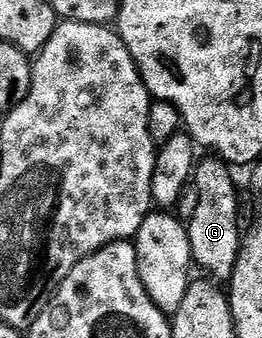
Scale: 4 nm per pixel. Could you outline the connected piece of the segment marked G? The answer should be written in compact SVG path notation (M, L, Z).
M208 155L208 158L195 166L192 177L192 183L196 185L198 193L194 215L187 224L193 262L213 278L231 278L242 244L240 197L231 172L233 173L233 170L225 159L218 155Z

